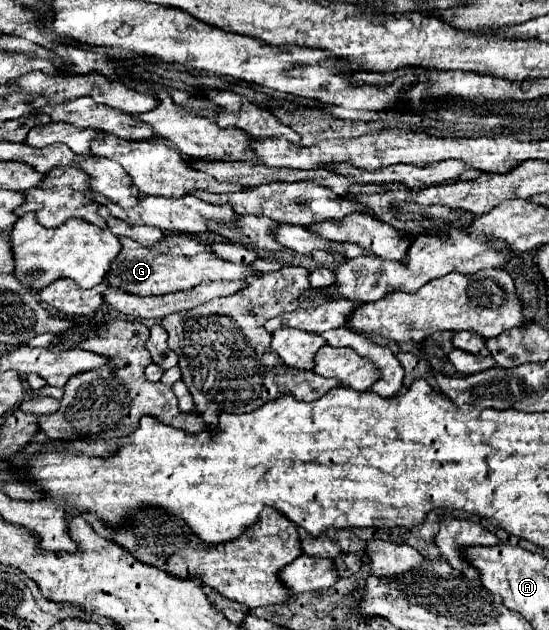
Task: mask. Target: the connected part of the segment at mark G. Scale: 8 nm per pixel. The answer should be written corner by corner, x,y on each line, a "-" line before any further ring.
165,233
163,241
159,241
153,247
143,247
129,237
119,237
119,241
121,241
121,253
111,263
105,281
115,289
125,289
127,293
133,295
165,295
165,293
191,289
205,281
231,281
231,279
245,279
249,275
255,275
243,263
229,263
217,259
211,253
211,249
203,245
207,241
201,241
197,237

